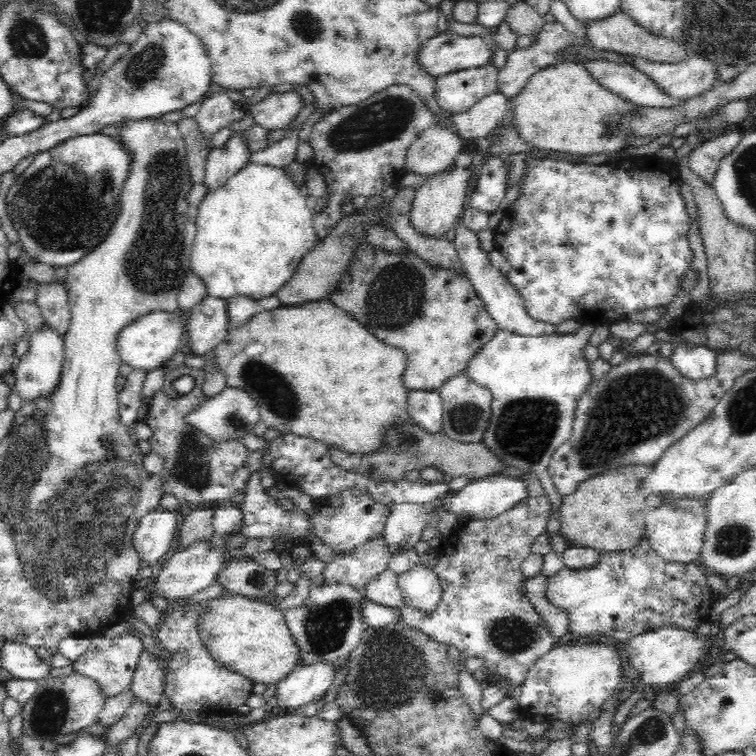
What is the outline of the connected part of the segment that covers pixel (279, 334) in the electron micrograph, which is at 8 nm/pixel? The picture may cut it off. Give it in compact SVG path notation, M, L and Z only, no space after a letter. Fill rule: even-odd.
M320 299L317 301L306 301L296 307L285 307L281 305L274 310L260 310L254 313L246 324L230 329L228 336L224 342L214 350L214 361L216 368L227 377L226 387L238 388L248 393L252 400L259 405L260 420L262 420L269 428L280 431L281 434L292 433L301 437L308 437L314 441L324 443L326 446L336 446L336 449L353 455L371 455L372 452L378 451L383 447L383 436L387 435L387 430L395 427L398 423L403 423L409 418L408 410L408 389L402 384L402 372L406 368L406 354L398 348L390 348L386 344L382 344L376 336L372 336L364 326L360 326L360 322L356 322L354 318L350 318L344 310L340 310L334 303L328 299Z

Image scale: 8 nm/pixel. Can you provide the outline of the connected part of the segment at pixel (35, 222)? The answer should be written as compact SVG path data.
M103 133L74 137L67 141L59 142L55 147L37 154L30 165L15 178L15 181L11 185L5 198L6 212L8 212L8 216L10 216L14 228L18 231L19 238L23 241L24 249L36 262L44 262L44 264L50 264L55 268L58 268L59 266L67 268L71 264L77 263L84 255L87 255L92 249L95 249L110 232L116 217L119 215L120 195L124 181L127 179L130 170L131 156L127 151L127 148L123 147L122 141L118 140L116 136L111 137L104 135Z

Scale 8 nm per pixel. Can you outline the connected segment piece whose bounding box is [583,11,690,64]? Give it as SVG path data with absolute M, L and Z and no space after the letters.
M621 11L606 18L590 20L583 26L590 46L596 47L600 51L614 51L623 55L631 54L634 57L662 64L676 64L677 61L686 60L690 54L680 43L676 43L672 39L656 38L656 35L650 34L648 30Z

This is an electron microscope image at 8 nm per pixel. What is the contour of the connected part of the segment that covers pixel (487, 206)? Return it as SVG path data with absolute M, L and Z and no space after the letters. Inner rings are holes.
M491 155L477 169L467 205L489 215L498 210L506 194L508 167L504 156Z

